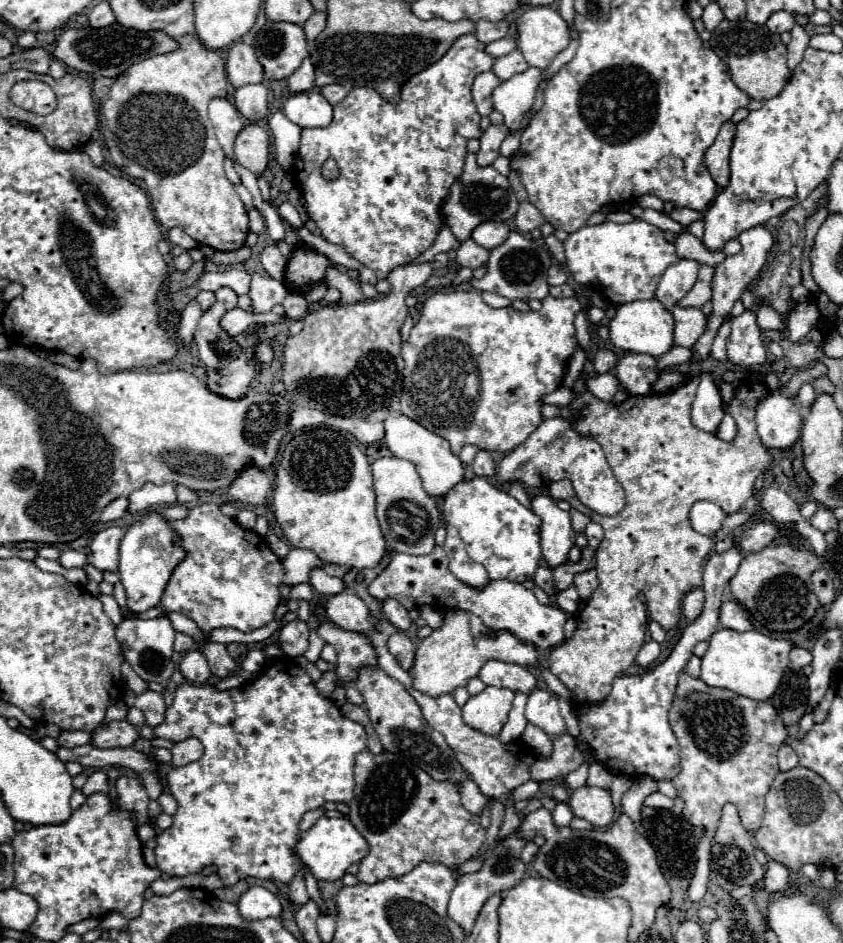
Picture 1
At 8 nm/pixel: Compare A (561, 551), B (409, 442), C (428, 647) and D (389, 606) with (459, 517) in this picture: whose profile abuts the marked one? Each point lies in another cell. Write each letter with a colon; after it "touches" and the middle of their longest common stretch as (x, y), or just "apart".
A: touches (539, 531)
B: touches (455, 485)
C: apart
D: apart

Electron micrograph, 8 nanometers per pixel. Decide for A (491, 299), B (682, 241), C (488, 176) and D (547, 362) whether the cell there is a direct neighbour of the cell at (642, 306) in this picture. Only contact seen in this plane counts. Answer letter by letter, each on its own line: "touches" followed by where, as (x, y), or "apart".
A: apart
B: apart
C: apart
D: apart

